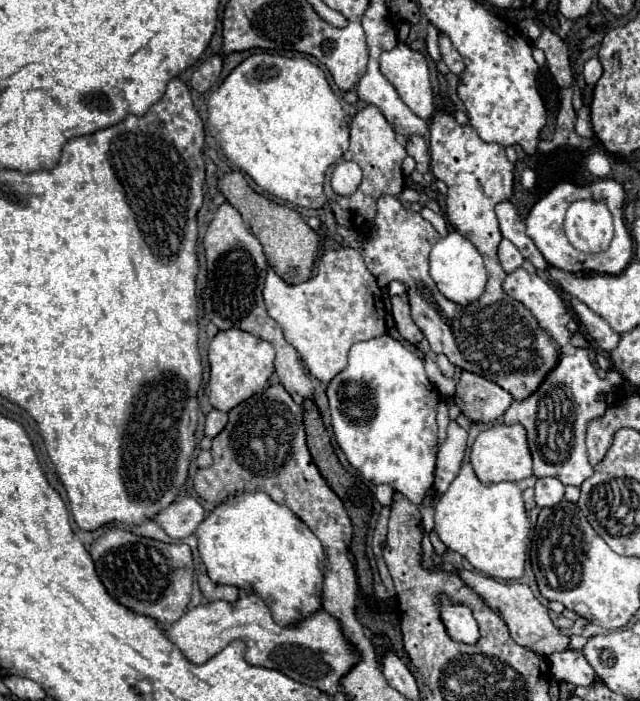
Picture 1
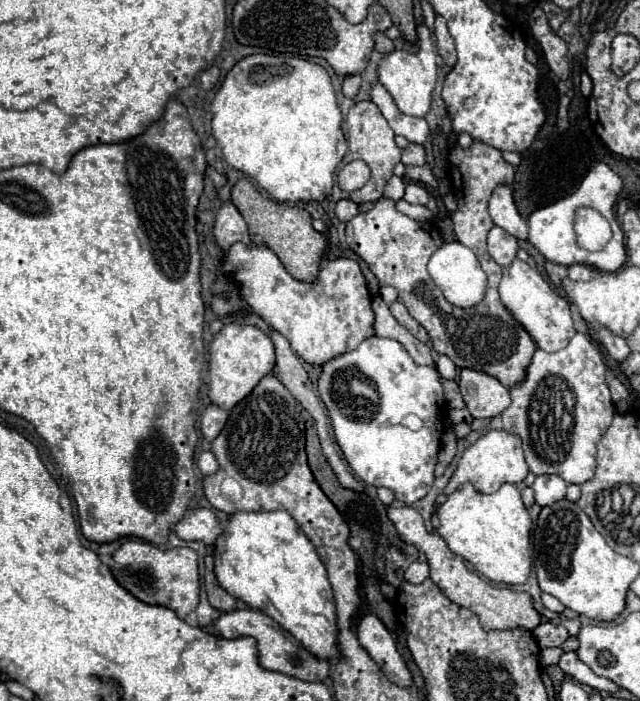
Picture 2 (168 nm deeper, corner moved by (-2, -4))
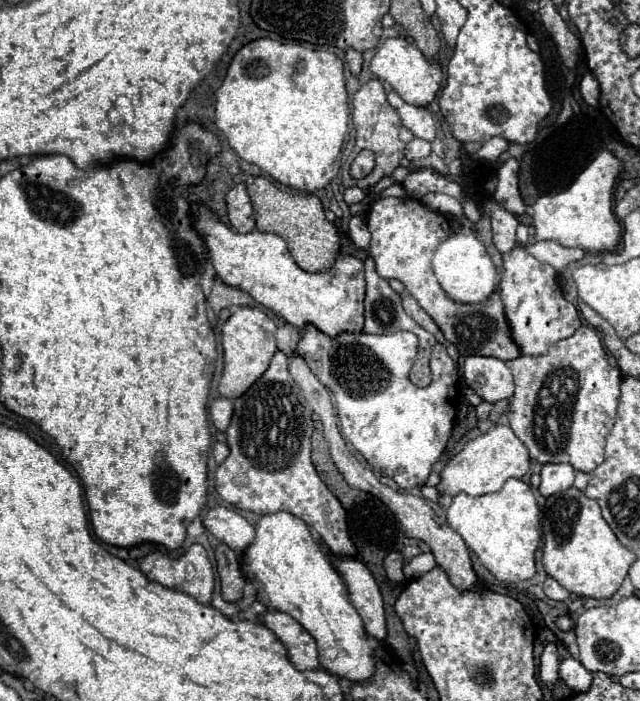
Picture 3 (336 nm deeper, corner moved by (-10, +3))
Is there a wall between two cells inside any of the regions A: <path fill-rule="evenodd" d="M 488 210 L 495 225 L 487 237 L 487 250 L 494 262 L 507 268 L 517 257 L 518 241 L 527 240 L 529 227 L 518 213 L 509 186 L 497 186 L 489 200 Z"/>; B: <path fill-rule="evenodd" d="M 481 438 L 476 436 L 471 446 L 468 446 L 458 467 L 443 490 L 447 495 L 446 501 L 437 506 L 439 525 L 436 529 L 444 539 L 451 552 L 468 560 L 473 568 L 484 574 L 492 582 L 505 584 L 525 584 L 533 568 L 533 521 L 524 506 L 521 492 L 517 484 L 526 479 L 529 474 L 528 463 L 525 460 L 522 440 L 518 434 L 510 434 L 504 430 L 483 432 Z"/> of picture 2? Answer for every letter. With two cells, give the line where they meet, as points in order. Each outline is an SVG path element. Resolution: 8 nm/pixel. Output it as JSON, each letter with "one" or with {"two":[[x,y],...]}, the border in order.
{"A":{"two":[[495,225],[505,229],[518,240]]},"B":{"two":[[516,485],[504,483],[495,491],[484,493],[467,482],[462,483],[447,495]]}}

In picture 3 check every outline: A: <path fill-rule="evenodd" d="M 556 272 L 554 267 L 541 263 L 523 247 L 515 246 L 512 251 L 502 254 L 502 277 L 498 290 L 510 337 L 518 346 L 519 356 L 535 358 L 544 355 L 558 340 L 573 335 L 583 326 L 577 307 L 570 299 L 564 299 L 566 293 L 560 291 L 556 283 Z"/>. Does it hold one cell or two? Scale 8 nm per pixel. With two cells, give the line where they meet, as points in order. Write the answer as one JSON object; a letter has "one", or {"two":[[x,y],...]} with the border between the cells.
{"A":"one"}

